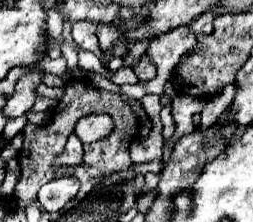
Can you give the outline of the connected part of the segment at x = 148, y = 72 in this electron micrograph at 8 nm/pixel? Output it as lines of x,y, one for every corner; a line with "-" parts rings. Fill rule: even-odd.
142,55
142,59
136,63
136,75
138,79
154,79
156,77
156,67

